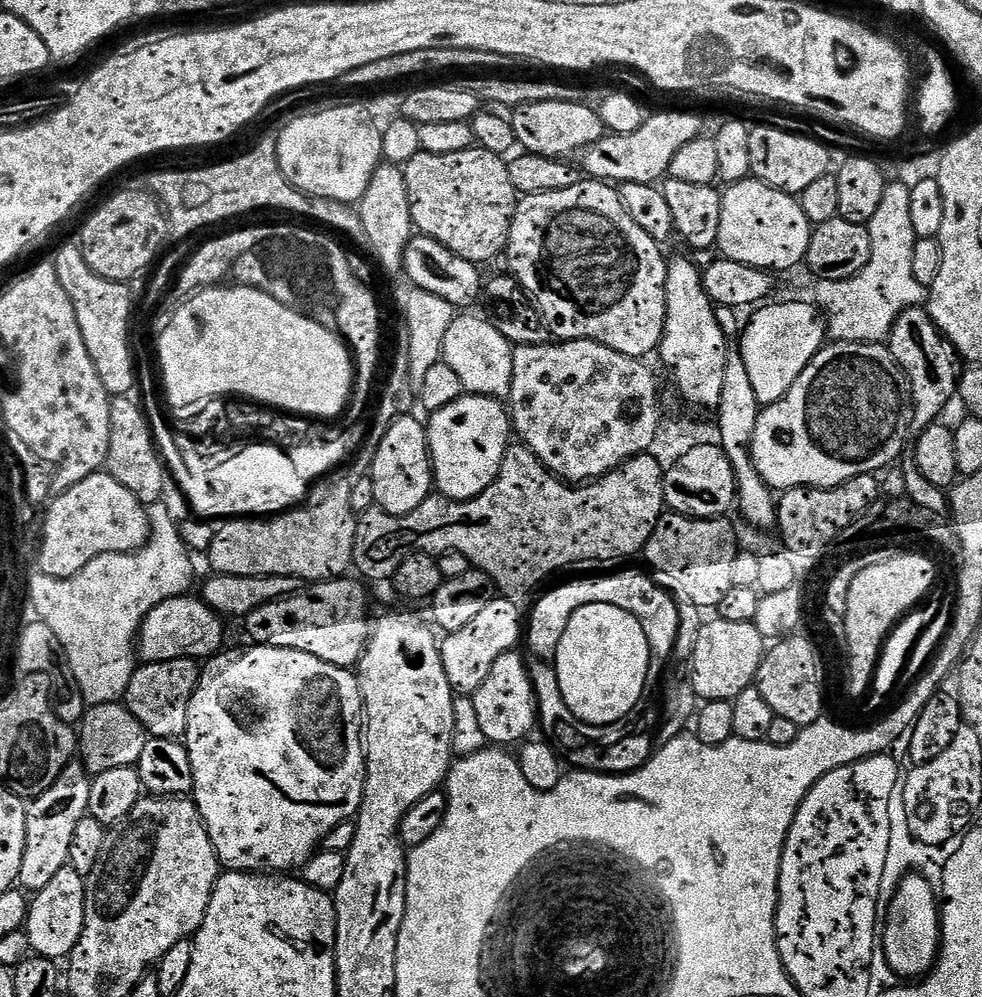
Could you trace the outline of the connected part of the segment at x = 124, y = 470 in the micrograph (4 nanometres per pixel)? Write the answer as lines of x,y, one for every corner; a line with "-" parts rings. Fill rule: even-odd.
131,395
118,396
110,406
110,450
106,471
122,482
122,486
126,486
126,490
130,490
130,494
134,494
141,504
158,504
165,499
164,491
168,488
168,480
170,484
170,472
156,446
143,407
132,399

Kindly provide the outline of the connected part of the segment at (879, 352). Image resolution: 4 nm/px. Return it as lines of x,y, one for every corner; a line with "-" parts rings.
828,342
780,401
759,409
750,445
753,466
773,490
837,488
855,476
870,476
895,465
910,440
909,417
908,382
898,375
888,346

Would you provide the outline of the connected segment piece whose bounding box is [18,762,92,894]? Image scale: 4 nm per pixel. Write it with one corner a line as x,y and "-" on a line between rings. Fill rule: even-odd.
79,762
67,764
62,774
38,799
27,805
26,850
22,850
22,868
19,887
25,893
35,894
42,890
58,874
58,870
69,867
70,841
74,829
88,815
90,786
92,781
84,765

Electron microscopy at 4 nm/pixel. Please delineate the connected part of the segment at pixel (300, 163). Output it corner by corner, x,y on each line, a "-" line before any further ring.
352,104
294,117
278,132
276,153
284,176
299,192
349,206
366,194
374,170
384,160
382,135
371,125
365,109

